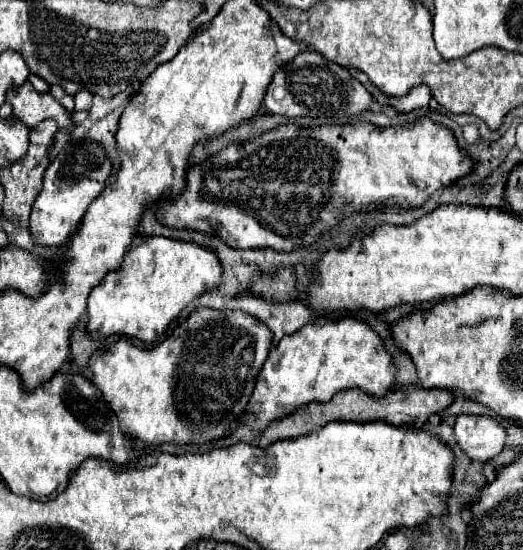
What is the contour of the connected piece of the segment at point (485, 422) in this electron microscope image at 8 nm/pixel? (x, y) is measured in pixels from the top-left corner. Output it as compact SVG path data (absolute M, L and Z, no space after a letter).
M458 415L454 423L454 437L458 447L472 461L486 463L502 451L506 431L492 417Z

